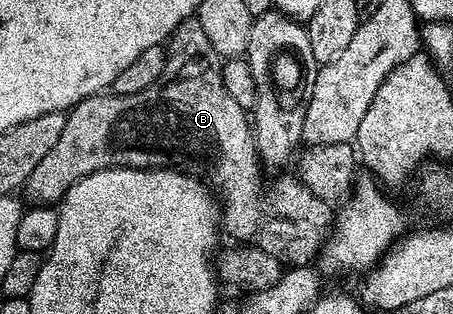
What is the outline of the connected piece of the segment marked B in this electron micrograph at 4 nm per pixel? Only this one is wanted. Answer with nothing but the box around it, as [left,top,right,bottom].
[23,18,335,266]

